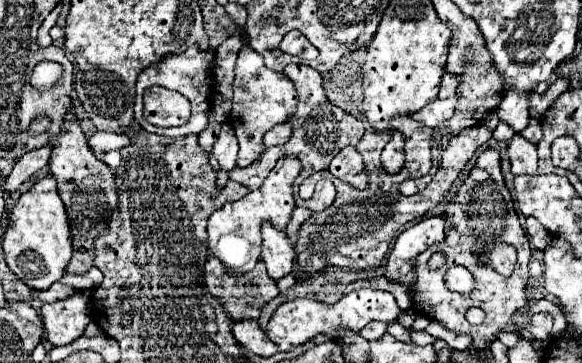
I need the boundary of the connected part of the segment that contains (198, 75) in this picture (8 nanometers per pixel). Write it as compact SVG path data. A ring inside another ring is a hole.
M189 47L189 51L185 51L183 55L167 55L157 67L149 67L145 69L139 79L137 79L137 101L135 101L135 121L149 133L157 133L157 135L167 135L167 137L183 137L189 133L201 133L203 129L209 127L209 113L211 113L211 91L213 91L213 63L215 63L215 51L207 51L201 53L197 51L197 47ZM153 85L161 85L165 89L175 89L181 95L185 95L191 101L191 119L181 125L181 127L169 127L169 129L161 129L151 125L145 117L143 117L143 103L141 103L141 95L147 87Z

